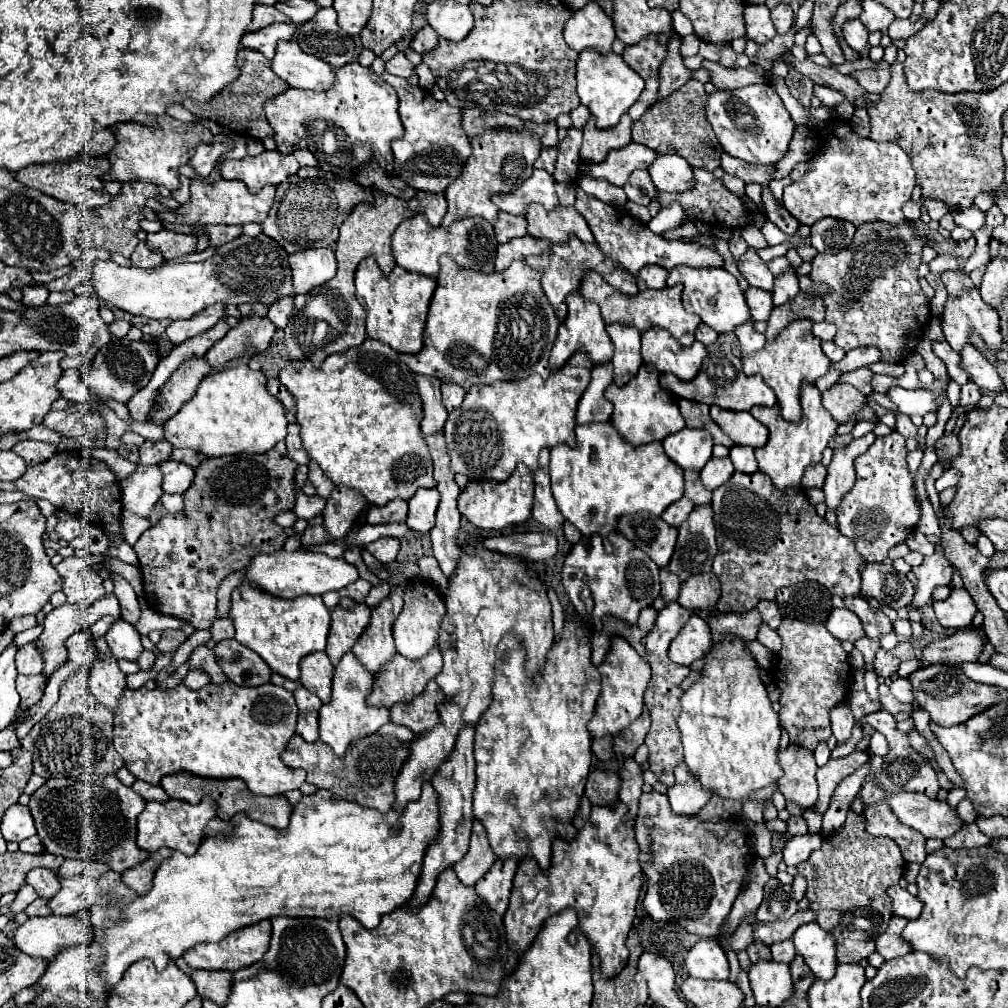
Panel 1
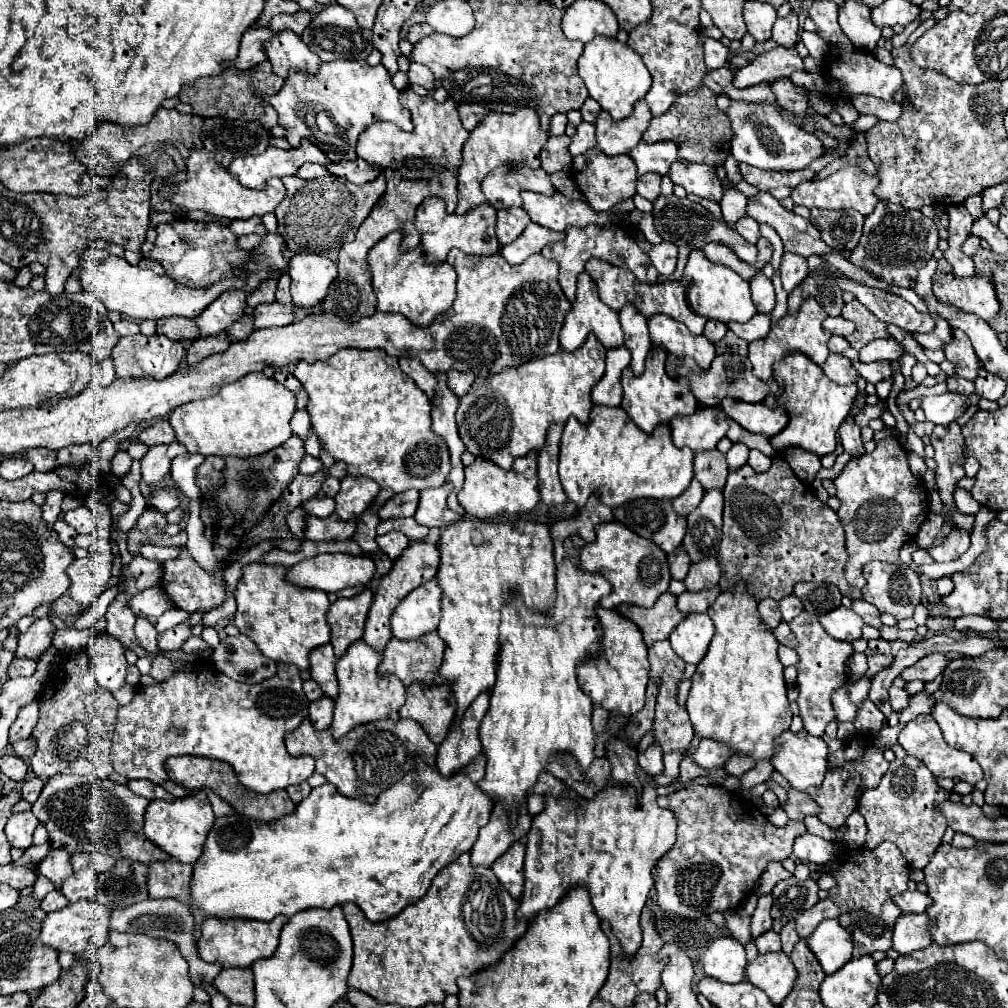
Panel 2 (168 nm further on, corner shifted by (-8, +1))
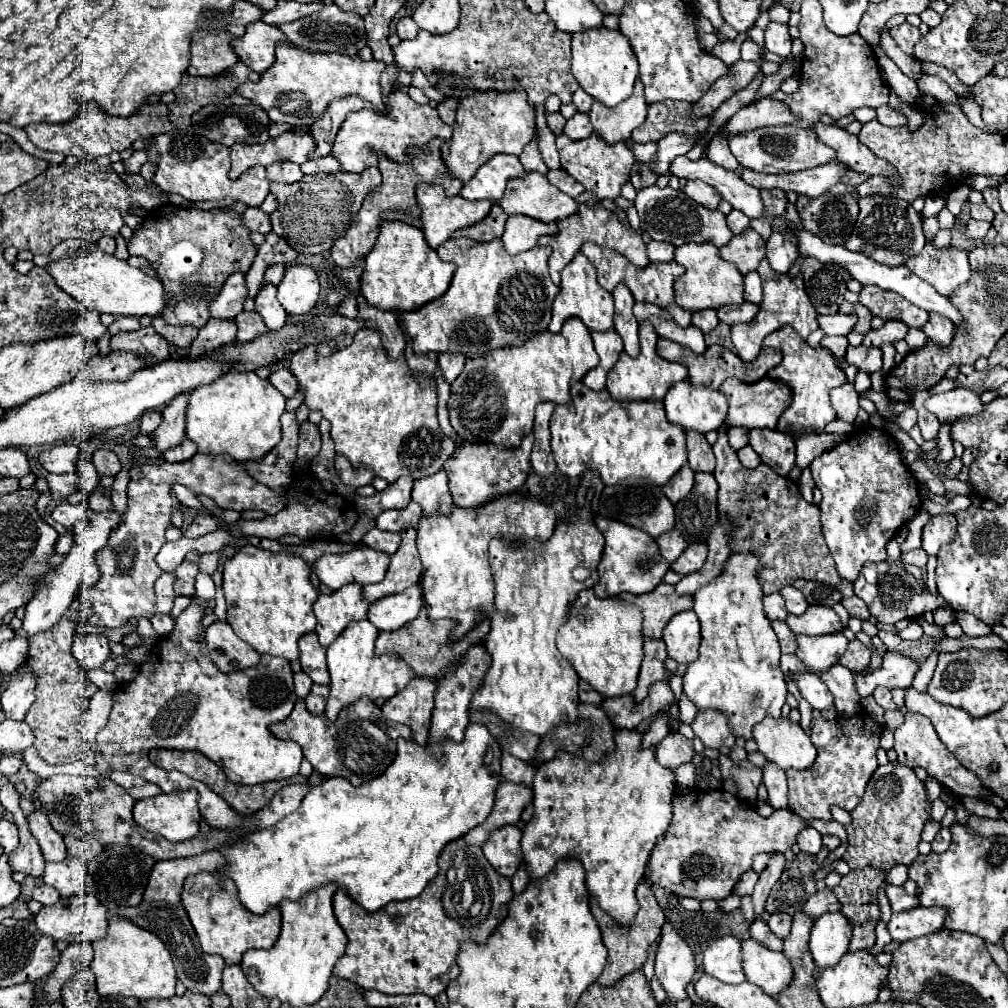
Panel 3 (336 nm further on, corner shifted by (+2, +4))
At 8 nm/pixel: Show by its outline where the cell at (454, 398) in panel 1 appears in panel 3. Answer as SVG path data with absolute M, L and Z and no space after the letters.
M457 353L439 355L439 367L441 367L441 373L447 383L453 383L459 377L459 373L463 371L463 365L465 365L465 357L461 357Z

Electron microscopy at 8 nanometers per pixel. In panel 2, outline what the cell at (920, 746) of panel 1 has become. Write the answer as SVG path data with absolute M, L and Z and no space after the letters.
M925 714L925 716L917 716L913 718L899 734L899 744L905 748L905 752L909 756L915 756L921 764L925 764L933 776L943 776L943 778L959 778L963 782L969 784L977 784L983 778L983 770L979 768L979 764L975 762L975 758L967 752L961 752L957 748L951 748L945 740L943 734L937 726L937 722L933 720L933 716Z

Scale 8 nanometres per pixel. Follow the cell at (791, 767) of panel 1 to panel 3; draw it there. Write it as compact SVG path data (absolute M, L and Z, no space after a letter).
M767 717L765 721L757 723L753 727L753 739L757 741L765 759L779 765L783 771L805 771L815 763L817 751L809 735L801 729L801 725L791 723L785 717L781 717L781 721Z

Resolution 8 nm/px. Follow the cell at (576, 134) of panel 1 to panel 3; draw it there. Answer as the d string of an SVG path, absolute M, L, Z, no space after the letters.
M575 113L575 115L567 121L563 133L565 133L569 139L573 139L573 141L587 139L587 137L593 133L593 127L591 127L591 121L589 121L589 115L585 115L585 113Z

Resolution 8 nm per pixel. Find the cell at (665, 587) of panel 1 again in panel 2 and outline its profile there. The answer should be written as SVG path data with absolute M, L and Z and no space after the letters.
M675 548L675 552L669 558L669 566L671 566L671 576L675 580L685 580L689 566L691 566L691 558L687 556L687 552L683 552L683 548Z

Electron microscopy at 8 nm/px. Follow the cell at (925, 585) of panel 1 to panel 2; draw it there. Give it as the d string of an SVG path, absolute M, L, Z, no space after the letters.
M955 528L955 532L949 532L941 544L929 550L929 554L935 562L951 562L957 560L969 548L969 544L969 532Z

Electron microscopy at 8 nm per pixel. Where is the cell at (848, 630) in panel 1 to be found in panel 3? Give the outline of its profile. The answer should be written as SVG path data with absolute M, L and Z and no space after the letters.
M809 605L807 611L799 617L787 615L787 625L797 635L829 635L843 631L843 623L833 607Z

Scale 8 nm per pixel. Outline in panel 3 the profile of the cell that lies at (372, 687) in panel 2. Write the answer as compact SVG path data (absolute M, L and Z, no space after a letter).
M367 619L355 621L327 647L327 667L329 667L329 675L331 675L331 685L329 685L331 693L327 699L325 715L329 717L329 721L335 721L341 709L353 705L361 697L367 697L371 701L391 699L397 691L401 691L415 677L415 673L409 673L409 669L405 669L405 665L401 665L399 657L393 657L393 655L377 657L373 653L373 645L375 645L377 635L379 635L377 627L373 627Z

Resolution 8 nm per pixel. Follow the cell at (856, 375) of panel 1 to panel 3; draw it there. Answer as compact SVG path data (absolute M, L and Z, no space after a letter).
M849 345L845 361L871 375L875 371L881 371L881 349L865 349L863 345L859 347Z

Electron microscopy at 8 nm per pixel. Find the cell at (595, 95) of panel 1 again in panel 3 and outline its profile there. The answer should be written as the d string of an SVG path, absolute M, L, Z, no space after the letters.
M601 27L573 35L571 71L581 89L585 89L593 99L603 103L605 107L615 107L633 93L633 85L637 81L637 59L627 37L621 31Z

